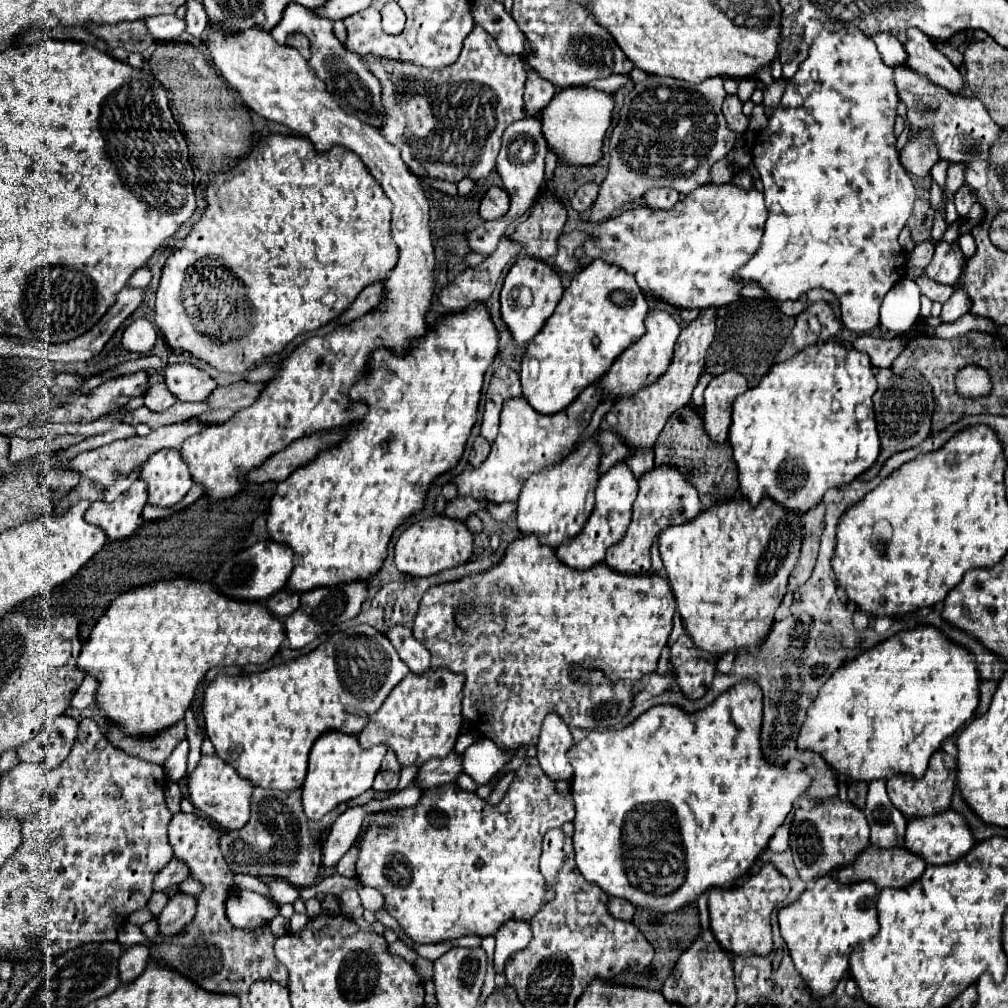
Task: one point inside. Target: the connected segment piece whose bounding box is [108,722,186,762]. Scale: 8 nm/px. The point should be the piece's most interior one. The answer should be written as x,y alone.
160,746

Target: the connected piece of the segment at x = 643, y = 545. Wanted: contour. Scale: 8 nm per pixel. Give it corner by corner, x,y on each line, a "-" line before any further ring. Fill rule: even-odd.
674,466
652,468
640,478
640,490
634,502
632,522
626,530
626,536
618,544
608,548
606,564
620,574
634,574
634,576
648,574
650,572
650,546
654,538
660,534
660,530
690,522
690,518
694,518
700,510
702,506
700,506
694,486
688,484
686,478

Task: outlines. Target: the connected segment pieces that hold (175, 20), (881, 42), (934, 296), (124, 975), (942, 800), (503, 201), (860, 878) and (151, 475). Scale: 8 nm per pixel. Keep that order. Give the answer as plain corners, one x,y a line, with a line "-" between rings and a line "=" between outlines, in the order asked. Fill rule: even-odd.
154,16
154,18
146,18
144,20
150,34
160,40
160,42
170,42
170,40
176,40
178,36
184,34
186,30
186,20
184,18
178,18
178,16
=
888,32
876,34
874,44
878,46
878,52
882,54
884,62
886,62
890,68
894,68
894,66
898,66
898,64
906,64
908,54
906,54
904,46
902,46
892,34
888,34
=
920,276
920,278
916,280
916,284
918,284
922,296
930,298
932,302
940,302
940,304
944,304
944,302
950,298
950,294
954,292
952,286
940,286
940,284
932,282
928,276
=
130,946
126,948
124,956
120,958
120,982
128,984
132,982
136,976
140,976
144,972
148,964
148,948
146,946
=
938,750
928,764
926,774
920,780
914,780
912,776
892,776
888,782
888,796
892,804
906,816
906,818
922,818
926,814
938,814
950,808
954,786
956,786
956,760
954,756
946,754
944,750
=
490,188
480,202
480,218
482,220
496,220
508,212
510,198
502,188
=
868,848
862,852
854,864
836,872
836,880
840,884
856,884
856,882
874,882
878,890
884,888
906,888
920,874
924,874
926,862
908,852
906,848
894,850
876,850
=
160,450
152,454
142,464
140,478
146,482
148,502
158,508
178,504
192,488
190,470
182,462
178,450

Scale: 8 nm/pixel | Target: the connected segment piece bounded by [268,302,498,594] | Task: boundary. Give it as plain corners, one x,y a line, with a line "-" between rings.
480,302
470,304
460,314
442,318
436,328
428,330
402,358
392,356
384,348
374,352
368,378
350,390
352,400
366,400
368,414
348,432
344,442
322,452
316,460
280,482
270,502
268,534
294,552
294,570
284,590
304,594
314,588
338,586
354,580
368,582
382,568
394,530
412,514
424,510
428,488
462,458
470,430
476,424
484,374
496,352
498,332
488,310

